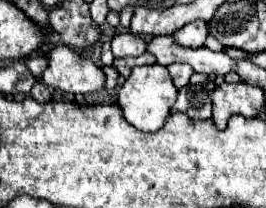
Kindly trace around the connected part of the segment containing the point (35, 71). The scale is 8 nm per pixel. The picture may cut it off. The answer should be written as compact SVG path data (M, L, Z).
M42 55L42 57L36 57L36 59L28 59L26 61L26 67L30 67L30 73L34 75L34 77L40 77L42 75L42 71L46 69L46 55Z

